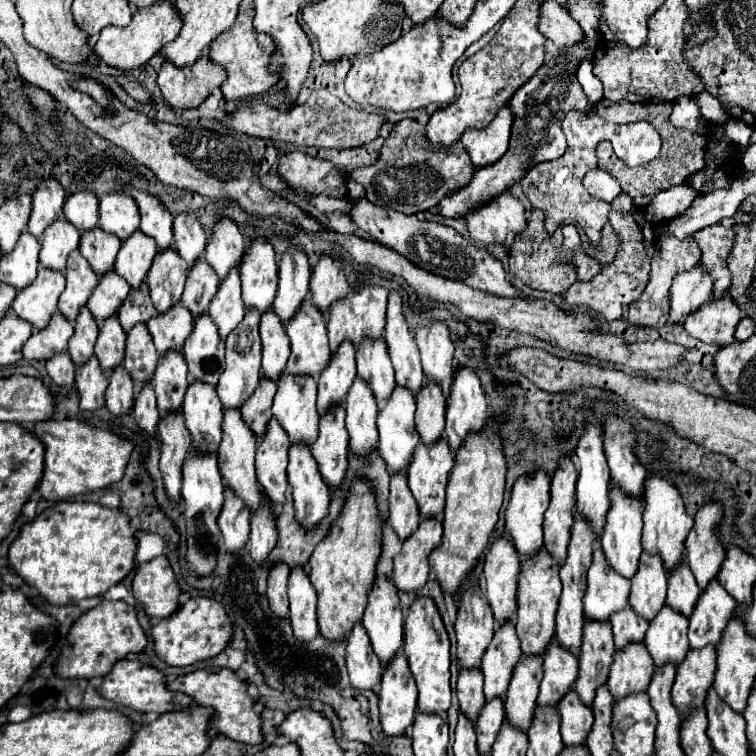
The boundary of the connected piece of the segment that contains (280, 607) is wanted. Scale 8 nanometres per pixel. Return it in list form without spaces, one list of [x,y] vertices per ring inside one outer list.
[[[274,562],[268,570],[268,600],[274,614],[288,618],[288,574],[290,568],[284,562]]]

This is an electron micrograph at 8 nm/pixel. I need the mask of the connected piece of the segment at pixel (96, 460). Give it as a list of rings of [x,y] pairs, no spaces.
[[[74,418],[38,422],[34,432],[46,446],[44,476],[38,486],[38,492],[42,494],[42,498],[52,502],[68,500],[72,496],[86,494],[92,490],[106,490],[108,486],[120,482],[134,450],[132,440],[122,438],[112,430],[90,426]]]

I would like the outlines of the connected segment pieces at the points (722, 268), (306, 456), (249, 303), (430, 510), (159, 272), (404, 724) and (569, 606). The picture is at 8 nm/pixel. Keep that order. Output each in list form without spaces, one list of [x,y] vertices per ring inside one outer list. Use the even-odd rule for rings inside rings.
[[[714,224],[706,230],[694,234],[694,240],[702,250],[702,264],[710,270],[714,278],[714,298],[720,298],[724,290],[730,288],[730,272],[726,268],[726,258],[734,244],[734,232],[722,224]]]
[[[290,446],[288,458],[288,484],[294,488],[296,520],[304,528],[314,528],[328,512],[330,488],[326,488],[310,448]]]
[[[264,236],[250,242],[240,264],[240,278],[246,308],[258,308],[260,312],[270,310],[278,288],[278,264],[274,248]]]
[[[446,438],[438,444],[420,444],[414,450],[414,462],[408,466],[408,484],[418,500],[422,518],[438,516],[444,510],[446,484],[450,470],[454,466],[454,456]]]
[[[166,248],[166,252],[158,252],[154,256],[146,284],[158,312],[166,312],[170,306],[180,302],[186,276],[188,264],[178,256],[178,252],[174,252],[174,248]]]
[[[402,652],[384,666],[380,694],[380,722],[386,736],[404,734],[414,722],[416,714],[416,682],[408,668],[408,660]]]
[[[574,512],[574,528],[570,530],[566,564],[560,566],[562,596],[560,596],[560,606],[558,606],[558,614],[556,614],[556,638],[574,656],[578,656],[580,644],[582,644],[582,626],[584,626],[582,596],[586,592],[586,572],[592,562],[592,552],[594,552],[594,532],[590,532],[590,524],[586,524],[586,520],[582,520],[582,516],[578,516],[578,512]]]

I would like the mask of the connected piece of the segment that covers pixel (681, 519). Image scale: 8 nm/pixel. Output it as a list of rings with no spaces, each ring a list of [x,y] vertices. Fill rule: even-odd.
[[[650,474],[646,478],[642,498],[644,498],[642,548],[650,554],[658,554],[664,560],[666,570],[672,570],[678,564],[678,560],[682,560],[682,556],[686,552],[684,542],[686,542],[686,536],[688,536],[694,522],[686,514],[686,508],[684,508],[684,502],[682,502],[678,488],[670,480],[662,478],[660,474]]]

